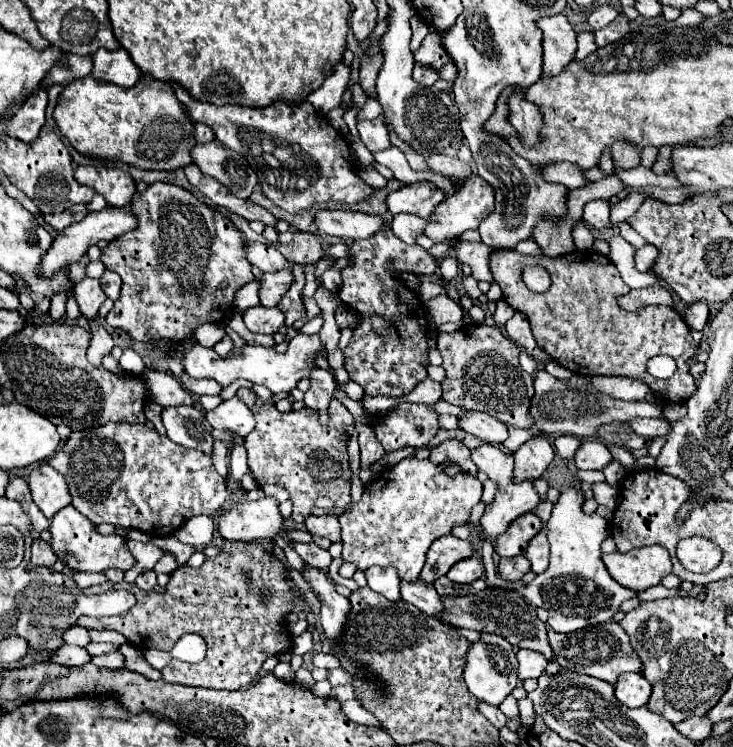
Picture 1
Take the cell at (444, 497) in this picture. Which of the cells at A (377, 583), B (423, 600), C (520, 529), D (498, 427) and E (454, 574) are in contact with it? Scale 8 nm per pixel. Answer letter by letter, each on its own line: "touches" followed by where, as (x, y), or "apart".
A: touches (386, 566)
B: touches (410, 580)
C: apart
D: apart
E: apart

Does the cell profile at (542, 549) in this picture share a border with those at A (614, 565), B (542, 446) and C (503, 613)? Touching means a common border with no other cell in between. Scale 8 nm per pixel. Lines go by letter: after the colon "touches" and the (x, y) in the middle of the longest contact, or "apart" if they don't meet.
A: apart
B: apart
C: apart

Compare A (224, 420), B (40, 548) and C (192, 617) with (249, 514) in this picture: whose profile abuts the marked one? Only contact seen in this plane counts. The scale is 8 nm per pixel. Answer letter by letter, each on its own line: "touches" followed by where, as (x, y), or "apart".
A: apart
B: apart
C: touches (249, 540)

